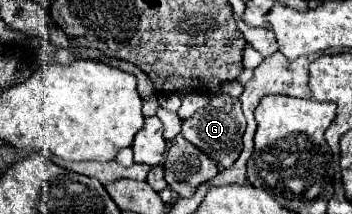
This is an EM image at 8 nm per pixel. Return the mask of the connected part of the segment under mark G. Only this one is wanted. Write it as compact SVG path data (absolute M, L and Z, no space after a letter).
M213 95L209 105L199 109L193 117L183 121L183 137L205 151L219 167L231 167L243 149L243 131L245 131L245 117L241 111L239 99L229 95Z

